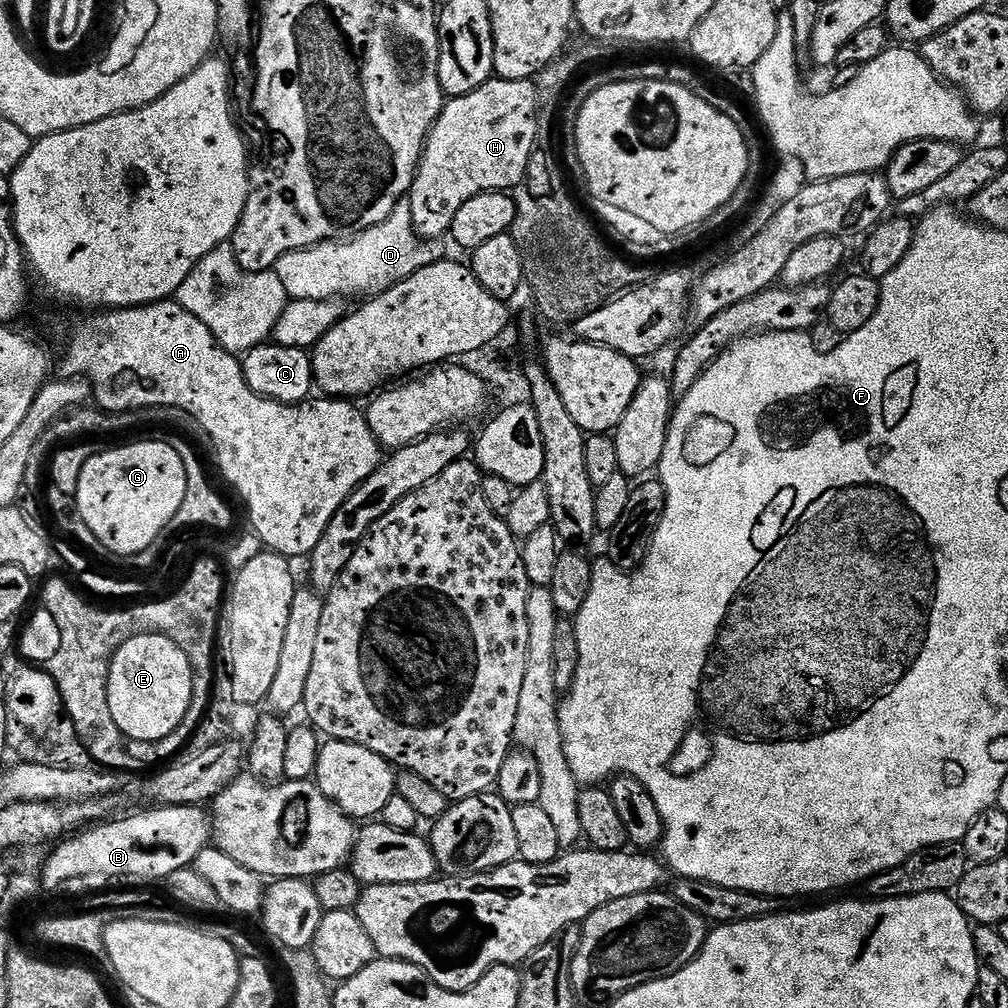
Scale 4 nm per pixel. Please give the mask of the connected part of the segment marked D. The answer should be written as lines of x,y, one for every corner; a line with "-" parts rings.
403,198
397,201
396,205
390,210
384,220
375,224
372,228
365,228
353,240
348,240
345,244
332,244
336,242
318,242
306,249
293,249
291,252
285,252
279,257
280,261
274,264
274,271
278,274
278,278
282,278
282,286
286,286
289,297
294,300
336,300
344,298
340,296
364,296
363,298
371,298
380,296
383,292
389,292
398,282
402,282
406,278
413,276
418,270
422,270
426,266
430,266
435,260
441,259
442,252
436,248
431,248
431,243
425,242
421,237
416,235
416,227
412,225
412,202
411,199

